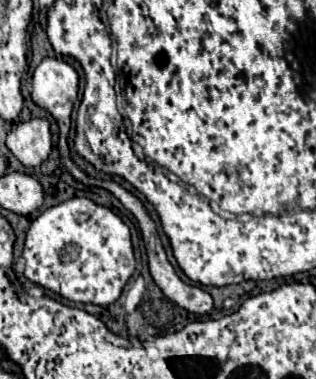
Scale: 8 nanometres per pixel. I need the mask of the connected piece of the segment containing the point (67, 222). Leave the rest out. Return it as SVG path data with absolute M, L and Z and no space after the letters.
M72 198L58 206L44 210L30 224L30 228L26 232L22 258L26 260L24 276L30 282L34 282L54 294L60 294L62 298L66 298L70 302L84 302L84 304L92 302L98 306L114 304L120 298L122 288L126 286L126 282L132 276L134 266L136 266L128 226L116 214L112 214L108 208L94 204L90 198Z

